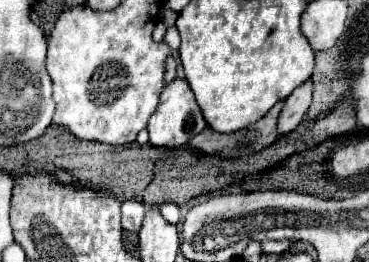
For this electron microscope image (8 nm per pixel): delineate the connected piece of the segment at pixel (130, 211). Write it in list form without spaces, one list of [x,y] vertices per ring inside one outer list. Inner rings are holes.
[[[124,201],[122,203],[122,227],[126,231],[140,231],[142,227],[142,219],[146,213],[146,205],[140,201]]]

